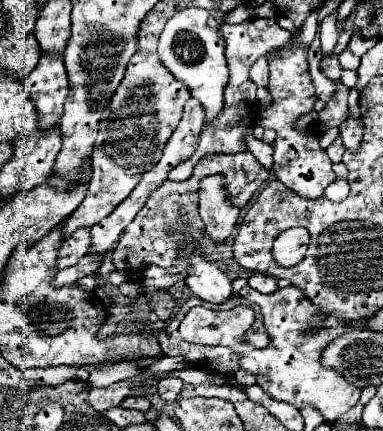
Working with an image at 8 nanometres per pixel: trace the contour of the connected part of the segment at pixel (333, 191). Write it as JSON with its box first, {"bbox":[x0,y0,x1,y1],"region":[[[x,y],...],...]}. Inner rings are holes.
{"bbox":[324,178,348,202],"region":[[[336,178],[332,184],[326,186],[324,196],[326,196],[328,200],[332,200],[332,202],[340,202],[340,200],[344,200],[344,198],[348,196],[348,182]]]}

